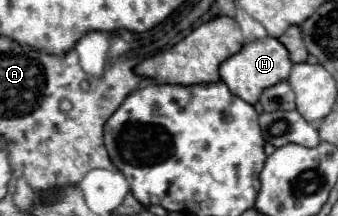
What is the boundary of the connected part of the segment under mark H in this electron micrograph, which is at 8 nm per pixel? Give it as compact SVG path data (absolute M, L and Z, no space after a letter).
M266 37L266 39L262 39L262 41L244 45L236 55L228 57L228 59L220 65L220 79L228 85L228 89L230 89L236 97L240 97L240 99L244 99L246 103L254 105L254 103L260 99L260 95L262 95L264 89L268 89L268 87L272 87L272 85L288 79L290 67L292 67L292 63L290 63L290 59L288 59L286 47L284 47L278 39Z

